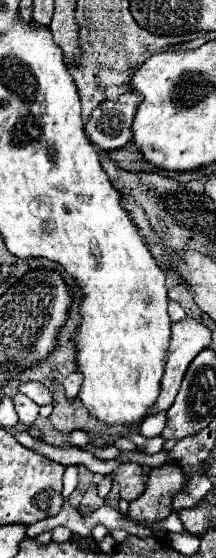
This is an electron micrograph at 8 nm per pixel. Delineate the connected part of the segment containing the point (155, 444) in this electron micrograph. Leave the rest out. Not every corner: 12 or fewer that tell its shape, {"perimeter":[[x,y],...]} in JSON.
{"perimeter":[[139,432],[127,436],[145,454],[157,454],[165,446],[165,438],[145,438]]}

